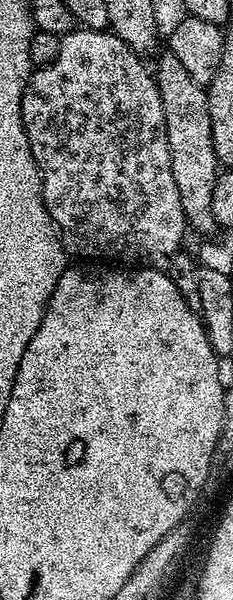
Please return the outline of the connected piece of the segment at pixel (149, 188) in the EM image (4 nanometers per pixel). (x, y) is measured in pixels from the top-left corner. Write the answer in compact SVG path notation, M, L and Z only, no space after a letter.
M77 27L75 32L60 37L58 58L44 68L33 71L24 97L20 103L24 129L30 142L30 150L34 154L34 162L40 171L40 185L44 195L44 205L50 218L60 232L60 240L69 257L93 256L96 262L111 262L116 266L133 268L167 269L176 253L181 251L186 233L186 221L182 210L182 198L178 194L178 186L174 182L174 170L170 166L170 146L168 145L168 127L162 110L162 98L158 94L155 75L150 71L145 61L122 38L118 38L111 30L95 32L89 28Z

